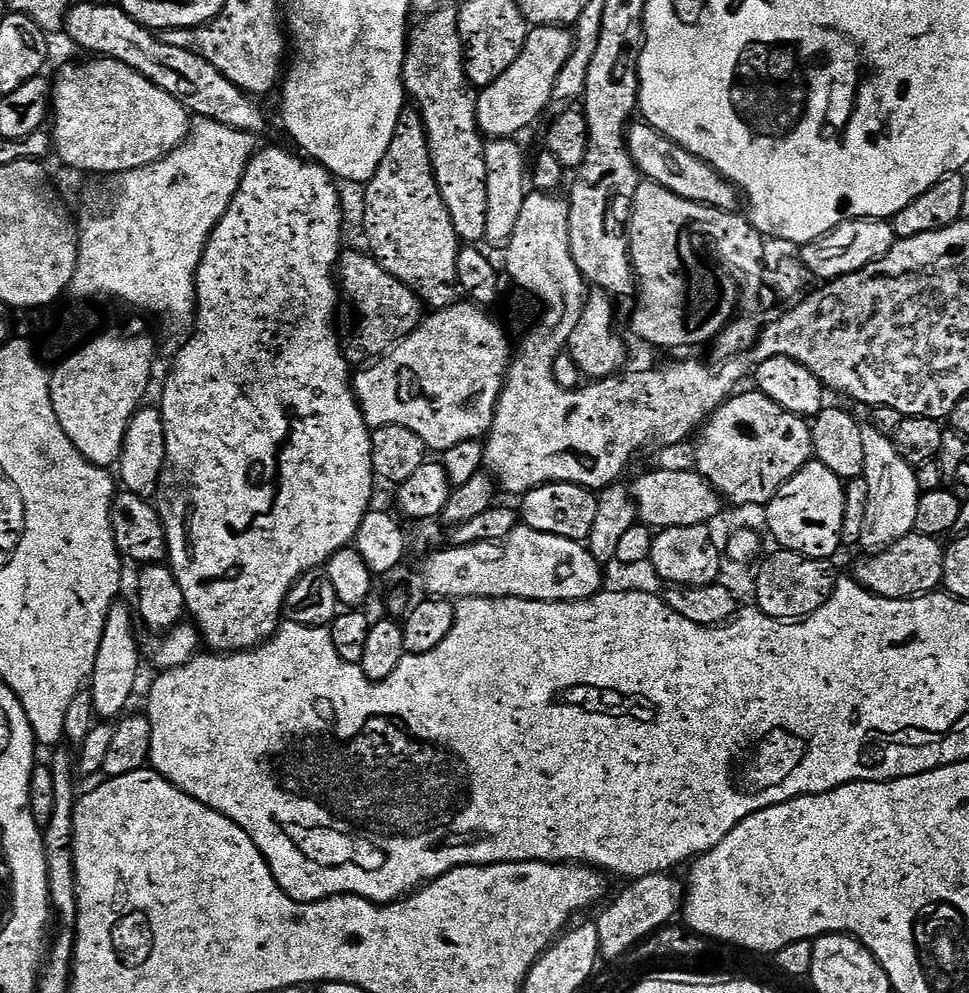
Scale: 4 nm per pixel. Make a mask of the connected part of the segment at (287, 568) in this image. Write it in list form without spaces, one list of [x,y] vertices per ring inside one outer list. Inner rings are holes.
[[[264,148],[255,153],[252,159],[248,161],[248,168],[244,172],[242,182],[238,186],[238,190],[234,194],[234,198],[230,202],[230,206],[226,210],[226,214],[218,222],[218,226],[210,234],[208,244],[204,248],[204,253],[200,259],[200,265],[196,271],[196,298],[198,301],[198,311],[195,313],[196,329],[181,343],[180,351],[175,353],[172,369],[168,372],[168,377],[164,380],[164,393],[160,396],[158,407],[160,409],[160,417],[164,423],[164,433],[166,434],[166,458],[162,466],[162,474],[160,475],[160,485],[154,497],[154,503],[159,511],[164,529],[166,530],[166,538],[168,539],[168,559],[167,563],[172,569],[178,586],[182,586],[182,598],[184,599],[184,607],[187,615],[194,621],[195,627],[198,629],[203,643],[209,644],[211,651],[216,654],[227,654],[229,652],[245,652],[247,648],[256,648],[259,644],[265,644],[267,640],[275,634],[277,628],[282,623],[282,613],[284,604],[287,602],[287,594],[293,586],[295,586],[300,576],[305,575],[312,569],[319,569],[321,566],[327,565],[330,557],[338,550],[349,547],[355,541],[358,534],[358,526],[362,526],[362,518],[373,507],[372,504],[372,480],[374,481],[374,473],[372,470],[372,434],[373,429],[369,428],[368,423],[364,421],[364,415],[360,409],[360,404],[356,400],[354,391],[354,376],[350,371],[348,373],[348,360],[344,357],[344,352],[340,349],[340,340],[336,337],[336,292],[338,296],[338,280],[334,275],[334,269],[337,267],[342,245],[340,245],[340,231],[344,228],[344,212],[340,209],[340,192],[337,181],[332,173],[327,172],[321,164],[313,162],[311,159],[305,158],[303,155],[297,154],[295,151],[287,152],[284,148]]]

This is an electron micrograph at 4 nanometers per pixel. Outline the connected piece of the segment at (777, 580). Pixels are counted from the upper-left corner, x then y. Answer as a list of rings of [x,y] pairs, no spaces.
[[[776,550],[776,553],[766,560],[759,565],[761,568],[756,576],[754,600],[755,607],[759,608],[762,614],[775,620],[799,622],[807,620],[810,614],[814,614],[814,610],[818,610],[830,598],[838,572],[831,568],[833,565],[829,561],[815,560],[787,550]]]

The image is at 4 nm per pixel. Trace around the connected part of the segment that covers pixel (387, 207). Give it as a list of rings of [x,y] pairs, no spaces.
[[[405,107],[398,118],[398,126],[394,126],[394,138],[390,138],[390,150],[386,150],[386,158],[382,158],[374,178],[367,180],[364,190],[364,236],[368,239],[367,251],[375,256],[376,261],[387,272],[394,274],[394,278],[411,288],[427,307],[429,304],[429,309],[439,310],[457,303],[456,275],[462,244],[454,230],[454,222],[450,222],[446,202],[442,202],[442,194],[438,190],[438,182],[432,169],[428,135],[415,107]]]

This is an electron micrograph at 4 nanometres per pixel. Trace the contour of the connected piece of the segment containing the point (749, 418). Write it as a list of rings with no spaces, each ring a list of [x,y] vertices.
[[[758,390],[751,391],[729,396],[703,425],[694,468],[727,499],[729,496],[740,504],[764,506],[797,470],[813,459],[812,429],[805,417],[786,411]]]

